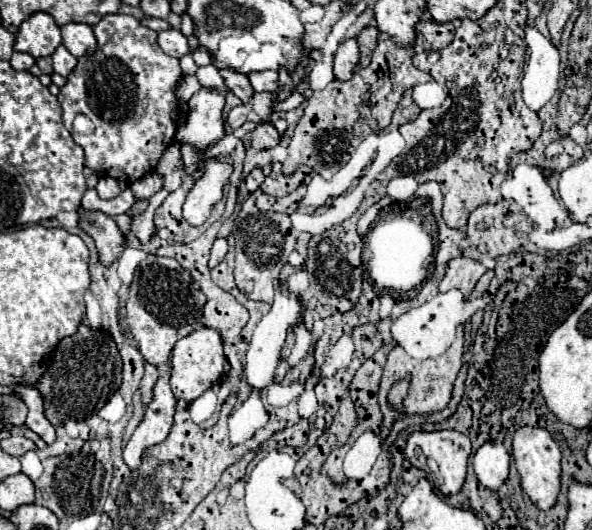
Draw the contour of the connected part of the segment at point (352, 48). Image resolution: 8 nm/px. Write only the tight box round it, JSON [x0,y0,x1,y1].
[333,39,359,81]

